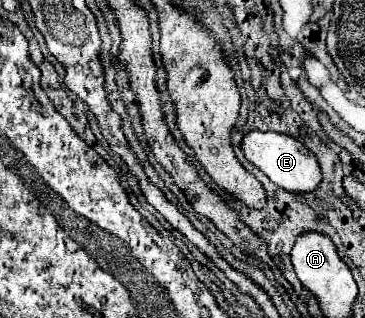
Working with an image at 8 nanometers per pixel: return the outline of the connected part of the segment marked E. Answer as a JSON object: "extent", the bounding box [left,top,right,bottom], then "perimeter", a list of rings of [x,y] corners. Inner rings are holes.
{"extent":[241,129,321,193],"perimeter":[[[253,129],[243,135],[241,149],[243,149],[243,155],[247,157],[247,161],[251,161],[255,167],[259,167],[275,185],[279,185],[291,193],[311,191],[321,181],[319,163],[315,161],[315,155],[305,145],[299,145],[299,141],[295,141],[293,137],[285,137],[275,131],[263,133],[263,131]]]}

